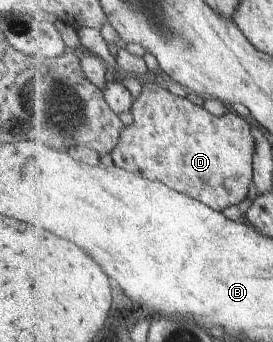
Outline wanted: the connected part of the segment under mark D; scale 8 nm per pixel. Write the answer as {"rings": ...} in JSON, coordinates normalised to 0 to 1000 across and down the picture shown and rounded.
{"rings":[[[560,240],[520,249],[509,281],[491,289],[480,327],[487,357],[458,371],[440,412],[403,450],[414,480],[535,523],[590,529],[634,556],[733,585],[799,617],[883,596],[905,579],[912,544],[930,532],[938,450],[938,404],[916,345],[883,345],[842,319],[821,336],[788,339],[751,310],[707,304],[678,281],[641,281],[612,257]]]}

